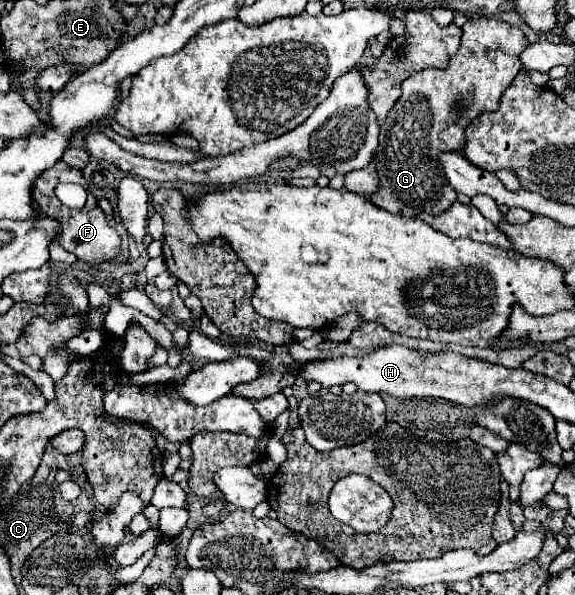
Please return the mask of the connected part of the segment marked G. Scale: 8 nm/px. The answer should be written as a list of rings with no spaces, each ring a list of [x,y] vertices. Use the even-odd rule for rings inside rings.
[[[473,18],[463,26],[461,46],[445,68],[425,68],[403,80],[401,98],[391,108],[379,134],[377,172],[381,188],[371,196],[375,206],[413,218],[421,208],[443,212],[443,208],[455,202],[455,190],[449,188],[437,156],[445,150],[461,150],[465,140],[463,130],[469,120],[481,112],[495,112],[499,108],[503,90],[521,70],[519,54],[527,46],[529,40],[517,26],[499,18]],[[455,104],[465,104],[467,112],[455,116]]]

